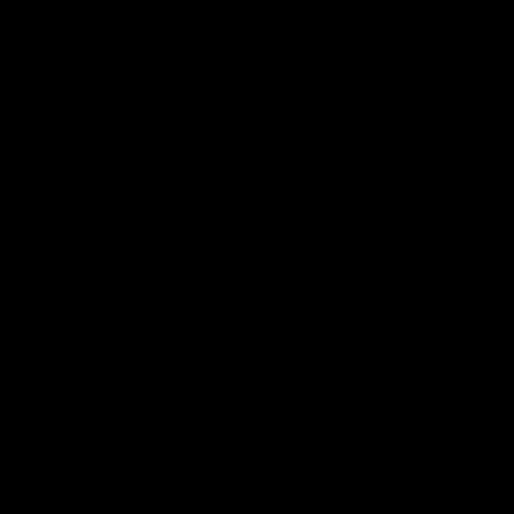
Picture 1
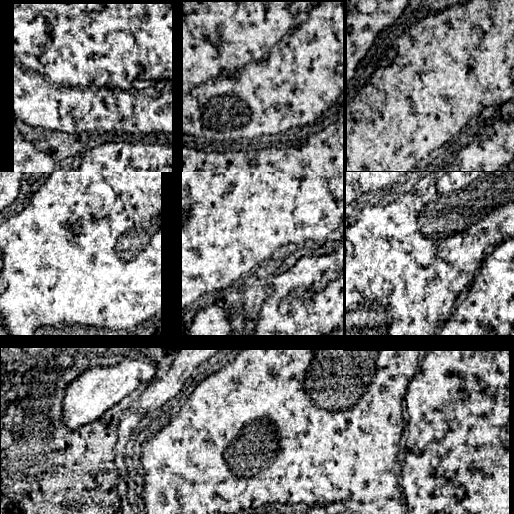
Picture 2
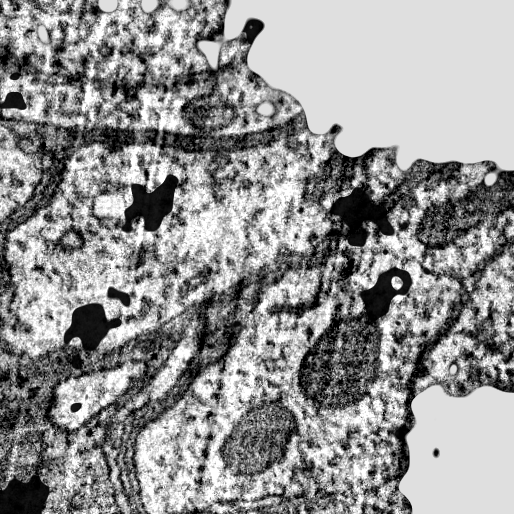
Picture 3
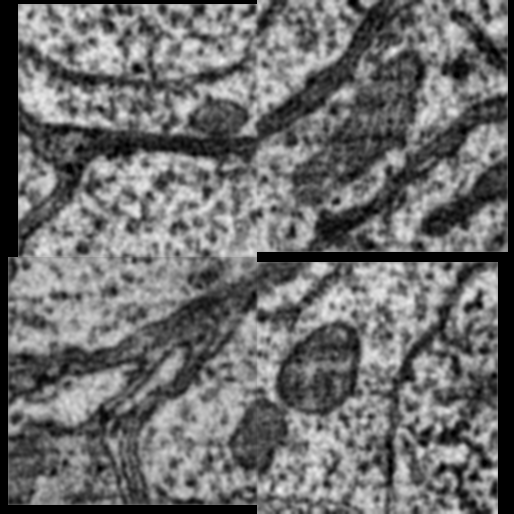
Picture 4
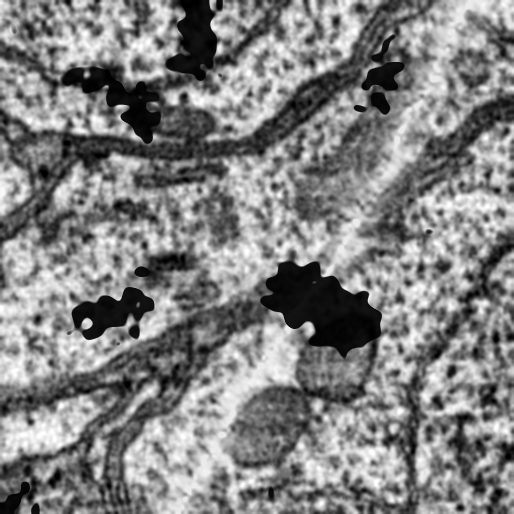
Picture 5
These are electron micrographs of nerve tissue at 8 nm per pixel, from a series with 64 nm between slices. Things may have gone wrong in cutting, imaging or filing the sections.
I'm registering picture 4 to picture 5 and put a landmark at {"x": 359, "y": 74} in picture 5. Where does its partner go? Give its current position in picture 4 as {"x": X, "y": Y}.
{"x": 357, "y": 61}

